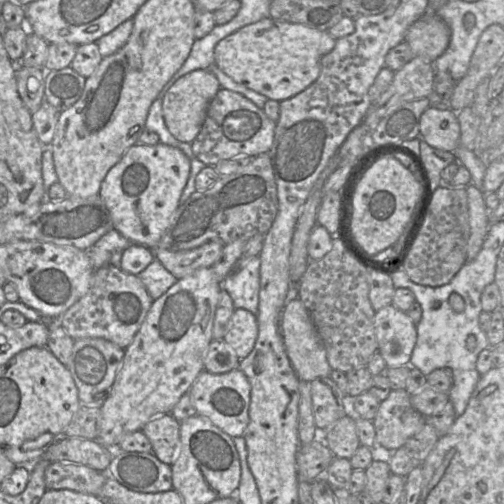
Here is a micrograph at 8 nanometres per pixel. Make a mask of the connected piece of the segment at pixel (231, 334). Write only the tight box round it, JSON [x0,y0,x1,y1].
[223,309,258,359]

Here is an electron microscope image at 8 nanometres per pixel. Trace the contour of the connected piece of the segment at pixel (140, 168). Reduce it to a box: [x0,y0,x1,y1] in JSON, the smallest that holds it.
[100,142,190,250]

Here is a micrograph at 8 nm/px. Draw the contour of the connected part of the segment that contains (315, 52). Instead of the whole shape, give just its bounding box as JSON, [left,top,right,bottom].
[214,17,336,102]

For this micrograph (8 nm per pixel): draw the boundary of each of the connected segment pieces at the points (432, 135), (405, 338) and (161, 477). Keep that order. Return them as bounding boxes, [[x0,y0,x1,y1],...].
[[420,107,460,151],[374,304,417,368],[108,450,173,493]]

